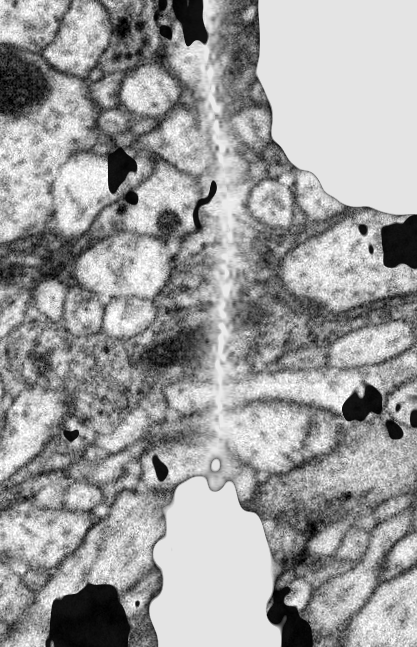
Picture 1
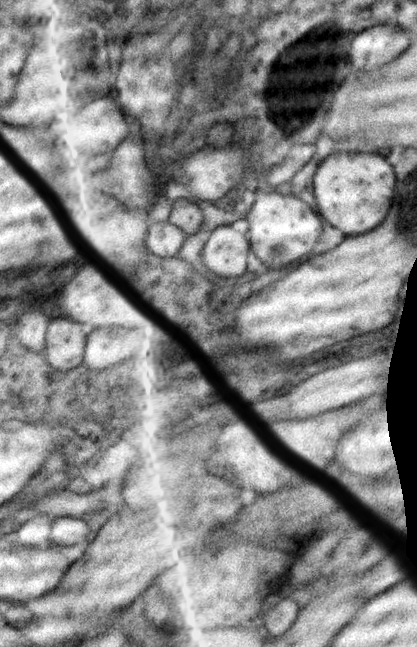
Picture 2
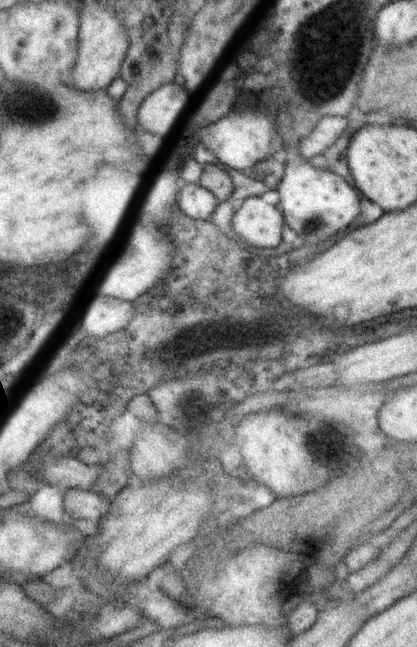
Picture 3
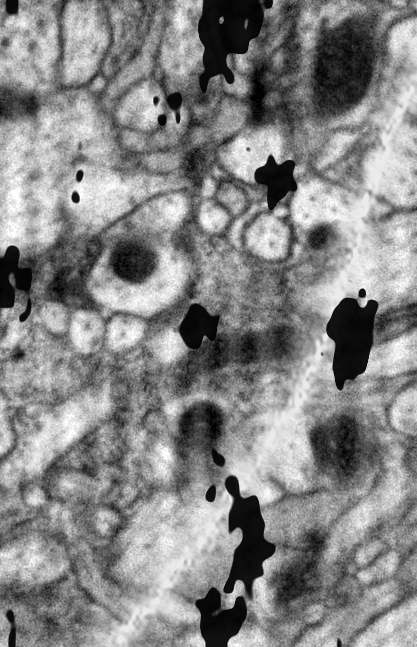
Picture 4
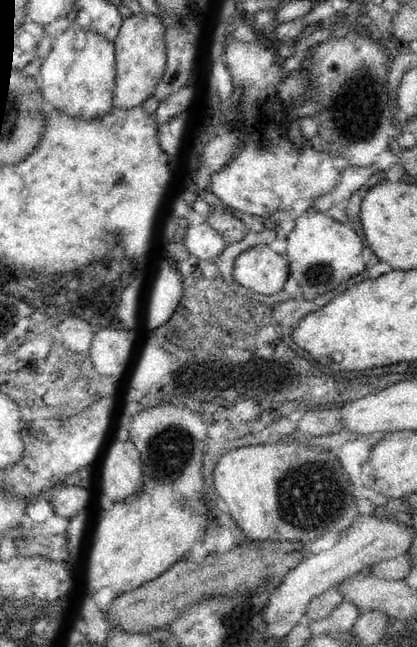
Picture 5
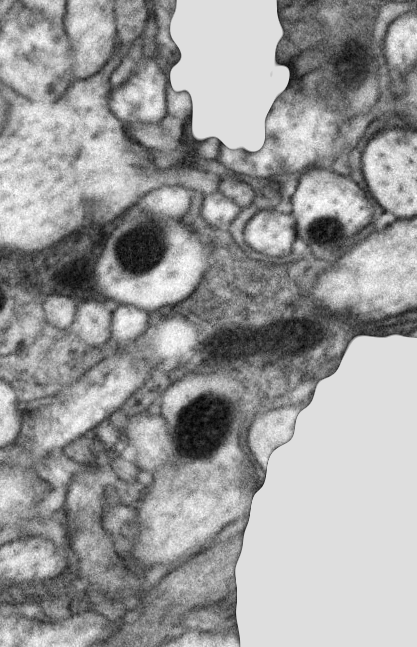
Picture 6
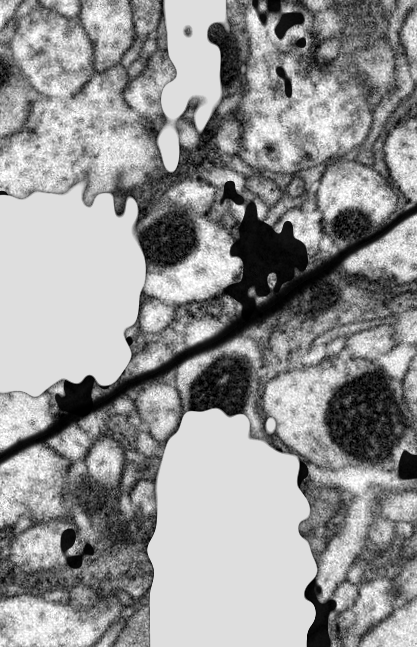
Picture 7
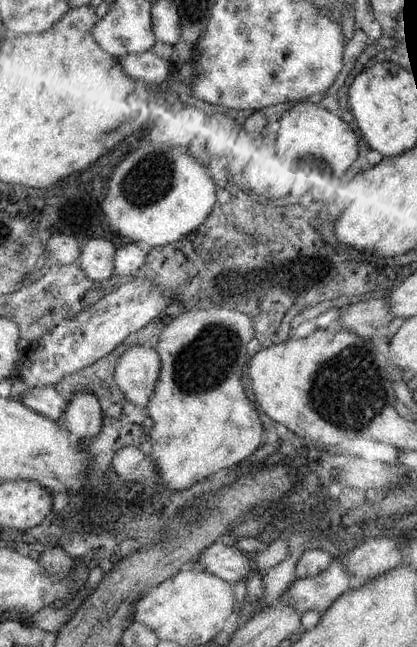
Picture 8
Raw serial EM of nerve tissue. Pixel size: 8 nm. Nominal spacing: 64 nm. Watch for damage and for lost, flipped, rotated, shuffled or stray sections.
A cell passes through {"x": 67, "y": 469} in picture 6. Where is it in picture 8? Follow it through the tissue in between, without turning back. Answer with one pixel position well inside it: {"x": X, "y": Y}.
{"x": 47, "y": 400}

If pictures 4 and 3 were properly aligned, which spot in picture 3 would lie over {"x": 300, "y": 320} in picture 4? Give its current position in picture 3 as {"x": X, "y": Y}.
{"x": 293, "y": 308}

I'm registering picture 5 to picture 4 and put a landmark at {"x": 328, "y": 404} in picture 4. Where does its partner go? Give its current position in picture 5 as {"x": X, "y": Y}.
{"x": 297, "y": 453}

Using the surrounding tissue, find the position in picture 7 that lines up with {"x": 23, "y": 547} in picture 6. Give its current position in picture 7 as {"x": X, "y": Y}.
{"x": 46, "y": 529}

